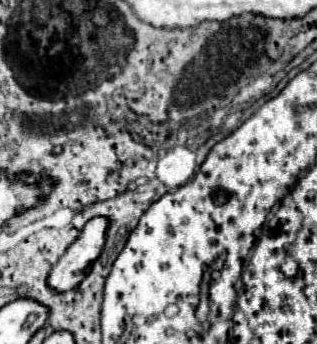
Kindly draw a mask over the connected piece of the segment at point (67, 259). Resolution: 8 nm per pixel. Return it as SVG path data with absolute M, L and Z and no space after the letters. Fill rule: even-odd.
M93 218L85 224L81 236L67 248L67 252L59 258L55 268L49 272L47 286L55 292L73 290L89 270L89 264L101 254L105 244L105 228L109 222L105 218Z

